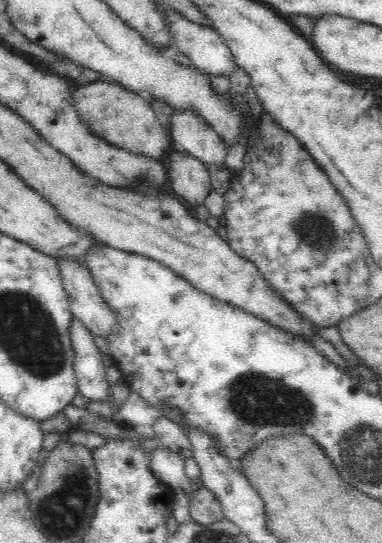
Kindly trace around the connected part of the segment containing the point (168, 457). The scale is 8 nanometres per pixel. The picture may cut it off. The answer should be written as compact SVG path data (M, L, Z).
M163 447L153 450L149 454L151 471L162 482L175 489L180 487L189 497L193 492L193 482L185 475L184 459L175 452Z

